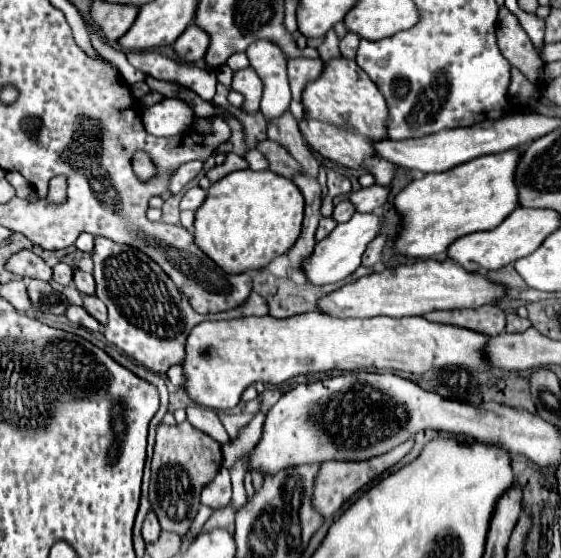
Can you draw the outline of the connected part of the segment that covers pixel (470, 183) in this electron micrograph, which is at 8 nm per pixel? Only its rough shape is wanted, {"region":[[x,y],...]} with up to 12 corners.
{"region":[[519,152],[411,180],[393,254],[433,258],[517,208]]}

